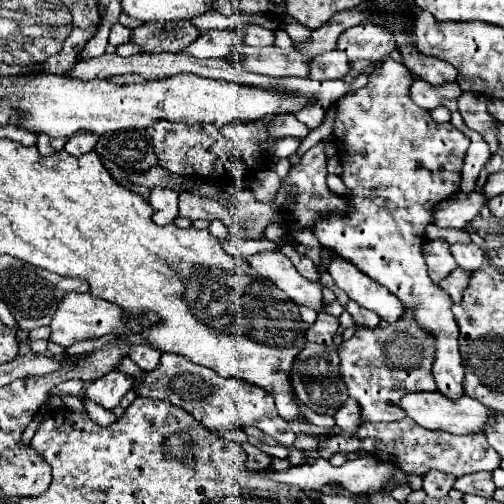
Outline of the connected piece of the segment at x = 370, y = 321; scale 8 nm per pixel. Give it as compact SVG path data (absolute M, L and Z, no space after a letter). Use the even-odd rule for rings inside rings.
M348 301L346 311L354 317L354 321L356 321L358 325L366 325L366 327L370 325L370 327L374 327L374 325L378 325L378 321L380 321L380 317L378 317L374 311L360 307L356 301Z

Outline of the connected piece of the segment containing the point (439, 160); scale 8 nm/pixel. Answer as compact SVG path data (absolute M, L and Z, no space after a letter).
M386 59L374 67L366 87L338 101L332 135L344 169L340 177L350 191L346 199L354 209L338 213L338 217L318 217L312 231L322 247L354 263L376 283L388 287L404 307L414 309L418 325L434 333L438 341L432 365L438 391L456 401L464 397L458 327L450 311L450 297L426 273L422 245L426 243L426 227L432 223L434 207L460 191L462 163L470 139L452 123L432 121L430 113L408 97L410 75L402 63Z

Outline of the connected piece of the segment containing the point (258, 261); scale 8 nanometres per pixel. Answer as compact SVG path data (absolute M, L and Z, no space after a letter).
M262 251L246 257L248 265L256 269L262 277L270 279L278 289L282 289L294 303L312 307L314 311L322 309L322 285L320 281L304 279L290 259L280 251Z

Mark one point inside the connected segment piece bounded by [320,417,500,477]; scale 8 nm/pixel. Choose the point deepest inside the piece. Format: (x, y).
(414, 449)

